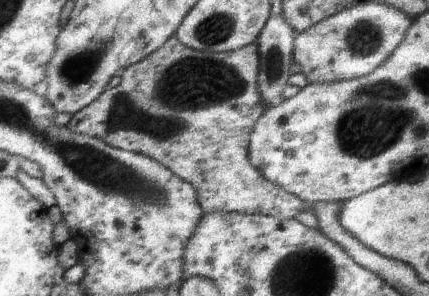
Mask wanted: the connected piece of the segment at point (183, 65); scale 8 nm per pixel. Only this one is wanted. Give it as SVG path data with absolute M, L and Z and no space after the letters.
M173 33L157 50L123 70L97 100L71 116L66 127L102 140L110 147L145 154L161 166L169 166L171 172L195 189L205 213L221 211L295 219L301 211L311 210L312 204L269 182L249 160L250 136L263 112L257 86L259 69L257 42L234 51L196 51L187 48Z

